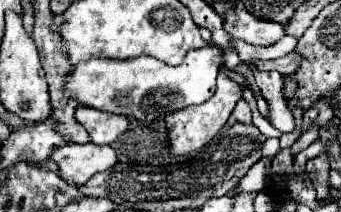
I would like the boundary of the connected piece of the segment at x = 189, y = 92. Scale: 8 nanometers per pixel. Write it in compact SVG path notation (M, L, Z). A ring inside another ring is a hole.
M205 46L199 50L189 50L185 60L177 66L169 66L149 56L133 58L133 60L109 60L109 58L93 58L81 62L73 68L69 76L65 76L65 96L77 100L79 104L133 116L141 122L151 122L169 112L177 112L187 106L203 104L215 92L215 78L221 66L223 48Z

